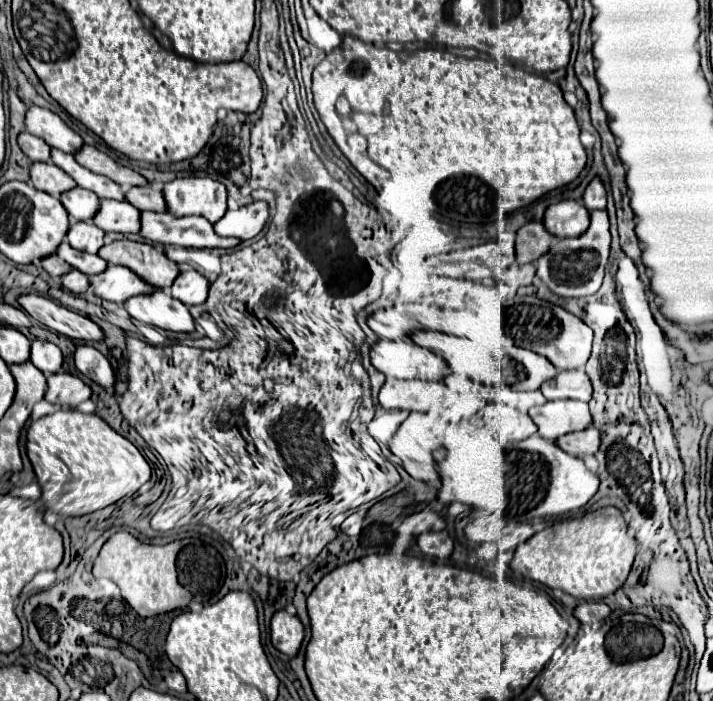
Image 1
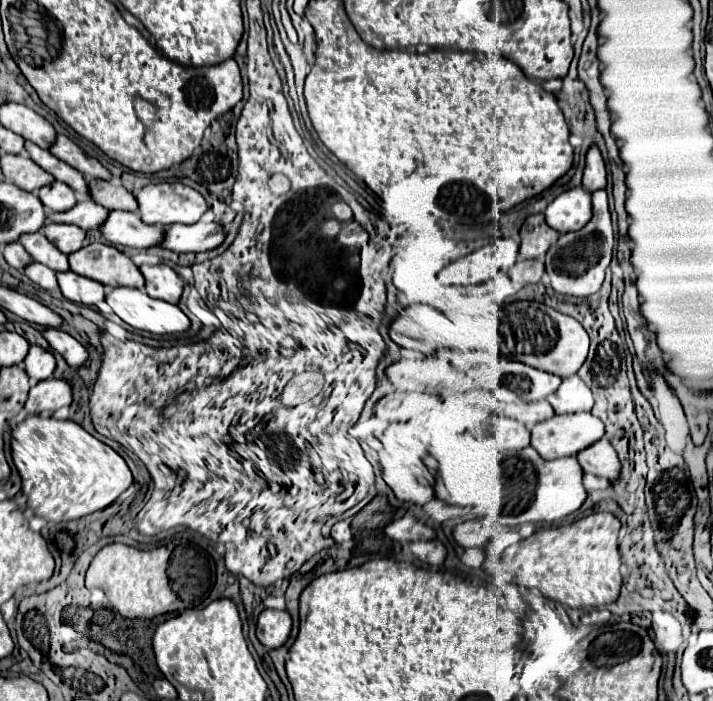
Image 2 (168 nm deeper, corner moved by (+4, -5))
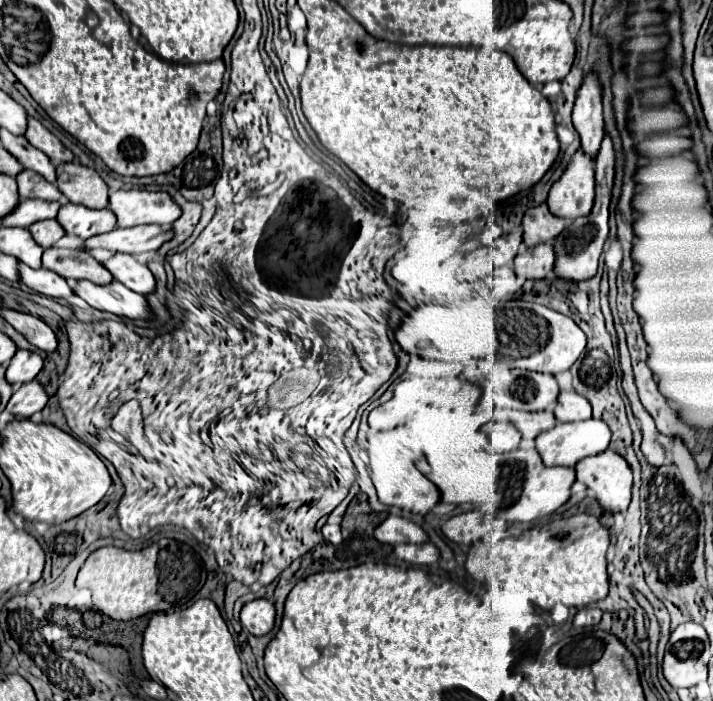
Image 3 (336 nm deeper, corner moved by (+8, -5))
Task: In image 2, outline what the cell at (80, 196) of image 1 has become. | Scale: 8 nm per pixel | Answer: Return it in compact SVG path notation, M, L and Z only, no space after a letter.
M56 181L56 183L52 183L52 185L44 187L44 189L40 189L38 191L38 197L40 197L40 201L44 203L44 207L50 213L70 211L78 203L76 193L68 185L64 185L60 181Z

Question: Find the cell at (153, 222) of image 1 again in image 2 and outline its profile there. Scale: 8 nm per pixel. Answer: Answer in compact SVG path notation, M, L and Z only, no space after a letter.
M110 211L104 229L100 229L112 245L150 249L164 241L164 229L158 225L146 225L138 213Z

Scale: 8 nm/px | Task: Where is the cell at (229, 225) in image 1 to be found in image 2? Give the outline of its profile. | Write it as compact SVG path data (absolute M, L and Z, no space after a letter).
M198 221L194 225L170 225L166 227L166 239L164 239L164 245L160 247L166 247L166 249L172 249L172 251L178 251L178 253L188 253L188 251L210 251L210 249L216 249L224 243L226 239L226 227L216 223L216 221Z

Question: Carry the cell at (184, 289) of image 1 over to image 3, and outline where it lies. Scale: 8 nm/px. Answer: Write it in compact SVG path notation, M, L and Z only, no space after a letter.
M116 253L112 255L108 261L102 261L102 265L112 273L112 277L116 281L120 281L122 285L126 285L128 289L146 295L152 293L154 289L154 275L150 273L150 269L142 263L138 263L132 255L126 253Z

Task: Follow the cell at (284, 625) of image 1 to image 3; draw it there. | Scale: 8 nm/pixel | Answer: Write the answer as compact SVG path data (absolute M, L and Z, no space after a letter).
M254 599L254 601L246 603L240 611L242 627L256 637L272 631L274 619L276 619L276 609L274 609L272 601L268 601L268 599Z

